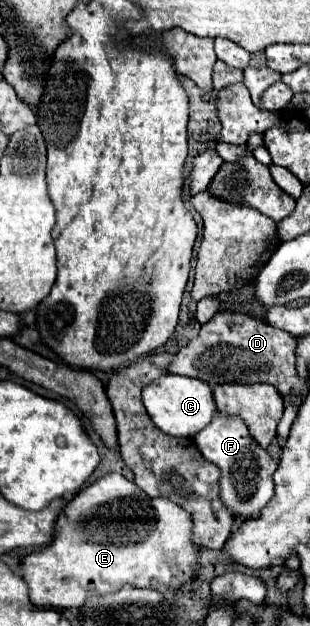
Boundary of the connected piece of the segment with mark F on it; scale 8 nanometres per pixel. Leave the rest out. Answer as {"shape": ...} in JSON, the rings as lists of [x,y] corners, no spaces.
{"shape":[[[216,412],[212,422],[202,428],[196,436],[194,442],[202,456],[216,464],[220,468],[220,498],[224,506],[242,520],[254,520],[260,518],[262,508],[268,506],[268,502],[274,498],[274,472],[278,464],[272,460],[268,450],[258,446],[258,442],[252,438],[248,424],[242,422],[240,416],[236,414],[224,414]]]}

